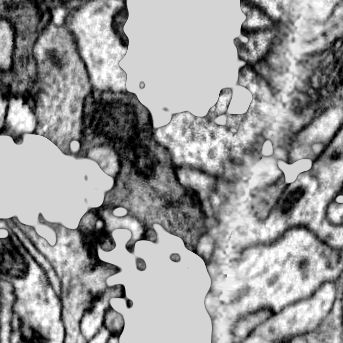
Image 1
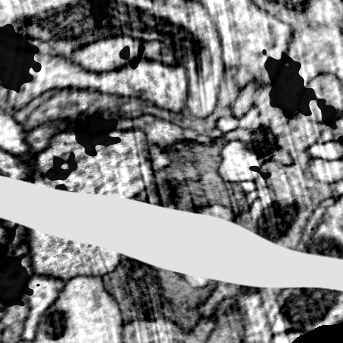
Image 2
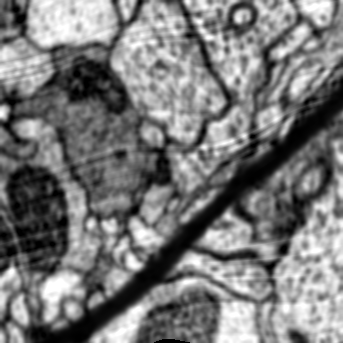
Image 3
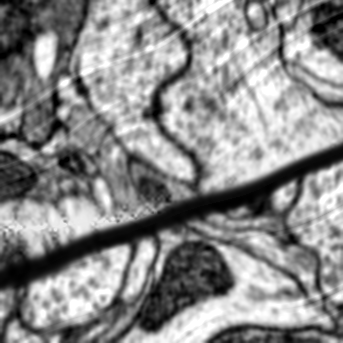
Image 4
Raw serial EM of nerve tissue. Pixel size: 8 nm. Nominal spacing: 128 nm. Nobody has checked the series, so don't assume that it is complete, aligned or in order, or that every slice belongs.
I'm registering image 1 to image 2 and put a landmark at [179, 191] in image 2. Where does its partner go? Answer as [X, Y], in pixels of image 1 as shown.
[133, 153]

